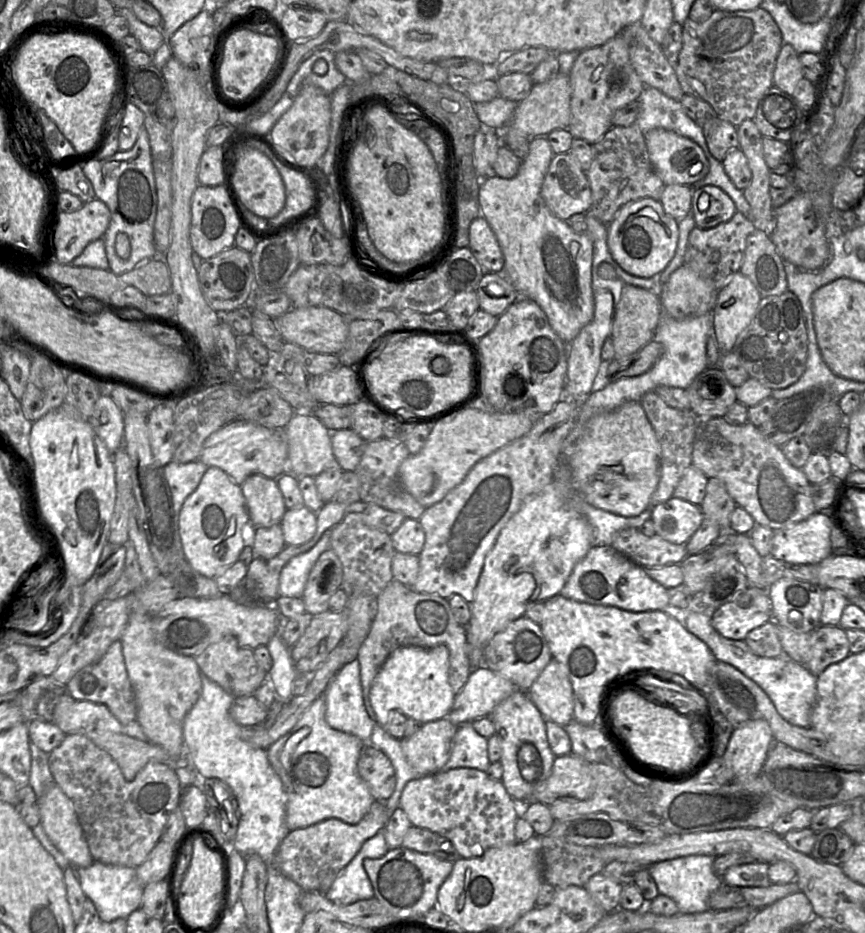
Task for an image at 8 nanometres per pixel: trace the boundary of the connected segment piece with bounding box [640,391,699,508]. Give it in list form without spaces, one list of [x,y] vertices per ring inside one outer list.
[[[655,391],[645,393],[640,403],[660,444],[660,478],[650,499],[651,508],[673,497],[684,472],[692,465],[692,451],[699,419],[690,410],[683,411],[669,406]]]

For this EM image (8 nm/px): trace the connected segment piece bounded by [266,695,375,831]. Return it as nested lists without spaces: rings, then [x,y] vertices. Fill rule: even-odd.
[[[321,695],[287,734],[266,749],[268,760],[279,775],[286,793],[285,822],[290,831],[329,818],[354,825],[375,801],[357,770],[361,750],[369,743],[331,728],[325,720],[325,712],[326,702]]]

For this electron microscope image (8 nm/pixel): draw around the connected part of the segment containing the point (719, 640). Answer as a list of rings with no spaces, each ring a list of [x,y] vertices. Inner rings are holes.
[[[691,608],[681,614],[681,619],[686,629],[709,647],[716,660],[734,666],[760,686],[786,721],[799,727],[811,727],[811,713],[816,703],[817,676],[805,665],[793,661],[784,654],[778,657],[761,657],[751,650],[745,640],[723,637],[713,628],[710,612],[711,610],[703,608]]]

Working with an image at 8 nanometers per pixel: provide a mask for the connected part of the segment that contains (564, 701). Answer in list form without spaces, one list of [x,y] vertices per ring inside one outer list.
[[[554,658],[543,669],[527,694],[546,720],[565,727],[574,719],[573,687],[566,670]]]

